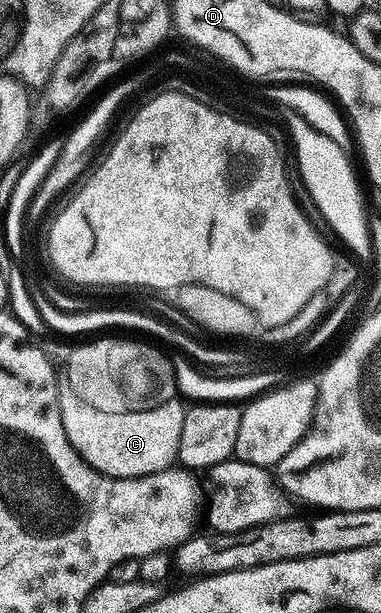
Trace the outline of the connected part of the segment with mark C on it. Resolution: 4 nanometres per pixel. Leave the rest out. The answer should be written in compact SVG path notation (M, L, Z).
M65 384L59 385L58 399L60 400L60 420L64 424L64 432L76 448L76 452L92 469L110 478L139 478L155 474L161 470L171 469L175 465L180 444L180 428L184 428L184 416L187 407L181 401L172 401L162 406L162 409L150 411L145 414L125 413L124 416L116 416L115 413L99 413L99 410L90 409L78 395Z

